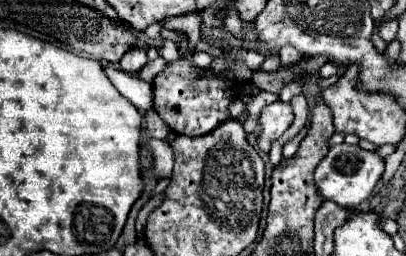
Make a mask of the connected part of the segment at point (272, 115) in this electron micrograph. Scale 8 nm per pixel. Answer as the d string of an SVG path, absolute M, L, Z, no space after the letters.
M277 100L269 106L265 106L261 112L261 118L259 118L259 124L263 128L263 134L259 138L259 150L267 154L271 148L271 142L275 138L279 138L291 126L293 118L295 118L293 108L287 102Z

